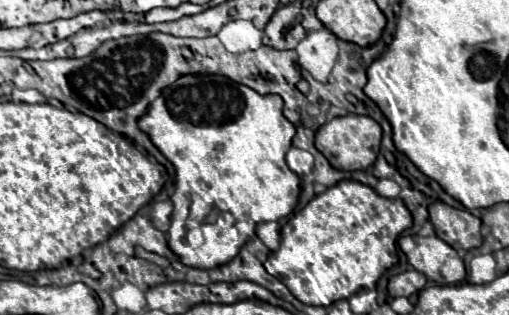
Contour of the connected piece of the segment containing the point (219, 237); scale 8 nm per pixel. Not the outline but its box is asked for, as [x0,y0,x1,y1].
[138,75,300,269]

